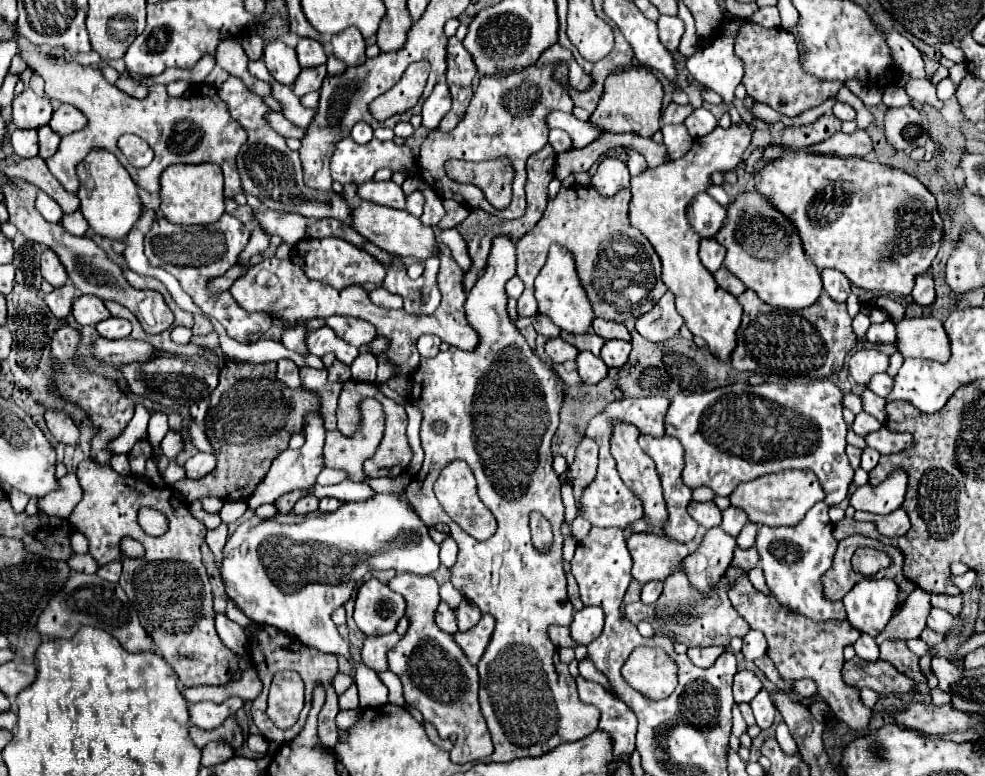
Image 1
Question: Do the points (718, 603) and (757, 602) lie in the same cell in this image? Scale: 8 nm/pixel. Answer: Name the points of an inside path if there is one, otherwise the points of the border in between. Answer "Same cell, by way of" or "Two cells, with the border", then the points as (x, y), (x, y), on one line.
Two cells, with the border (730, 566), (741, 569), (741, 575), (733, 583), (730, 583), (727, 594), (732, 607), (736, 609), (740, 617), (748, 623), (751, 629)

